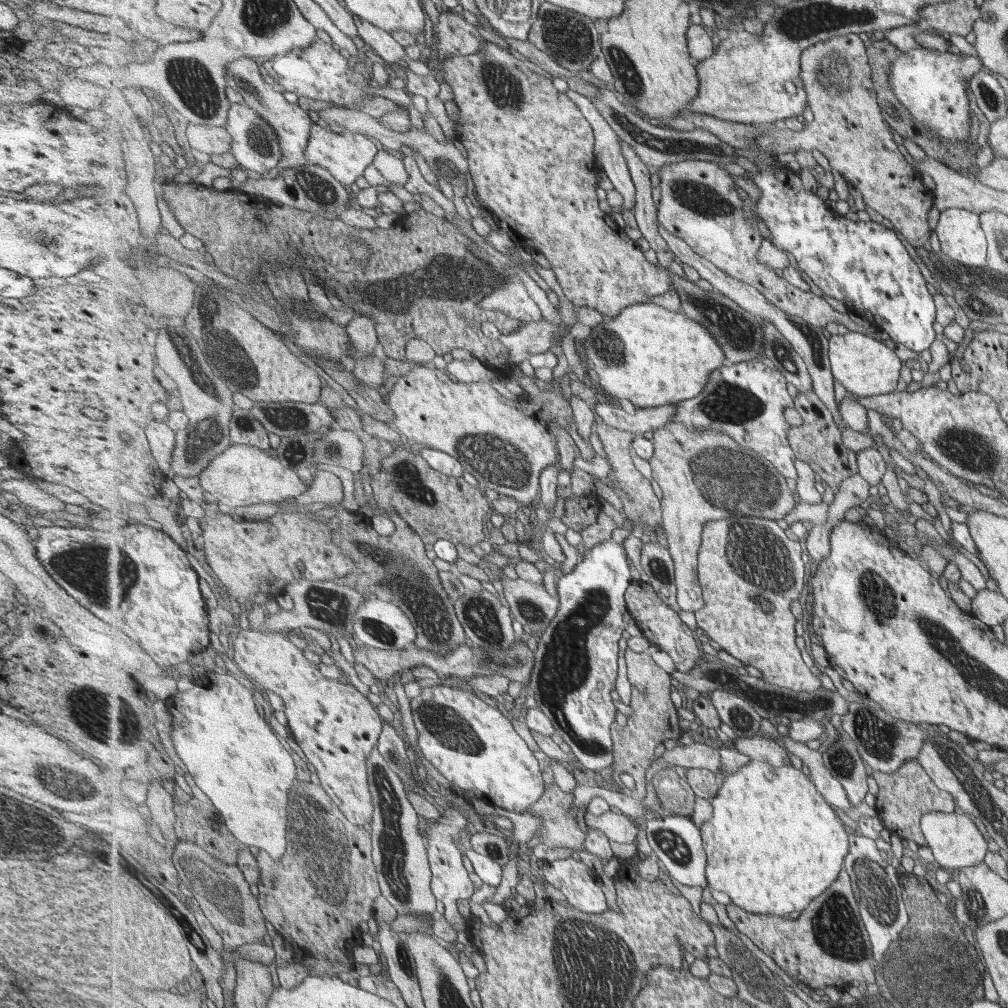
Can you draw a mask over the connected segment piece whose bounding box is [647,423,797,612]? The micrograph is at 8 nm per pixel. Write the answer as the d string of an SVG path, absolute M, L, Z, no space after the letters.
M670 423L669 425L652 430L653 446L655 452L651 460L647 460L651 470L652 480L661 490L663 529L667 549L673 566L675 566L675 588L677 588L677 604L683 611L697 612L705 606L703 590L698 575L700 563L701 540L703 540L703 528L709 520L721 520L729 516L747 515L758 516L759 519L770 523L772 520L785 518L795 508L795 495L791 492L787 478L769 463L761 454L753 448L747 448L738 443L729 433L707 429L698 431L689 425Z

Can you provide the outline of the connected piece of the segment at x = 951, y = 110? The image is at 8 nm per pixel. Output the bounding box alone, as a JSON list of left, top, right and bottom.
[890,48,983,144]

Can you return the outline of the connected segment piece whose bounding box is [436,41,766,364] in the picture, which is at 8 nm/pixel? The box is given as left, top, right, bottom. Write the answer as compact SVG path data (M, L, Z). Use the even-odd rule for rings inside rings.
M489 41L484 42L482 51L479 51L478 54L467 57L447 56L444 57L442 63L443 65L441 66L441 62L439 62L436 74L440 79L446 81L454 92L453 100L460 110L456 127L457 137L465 145L466 151L468 152L467 157L470 164L470 174L473 178L478 197L489 208L500 229L511 234L519 242L520 246L538 251L549 260L550 266L557 275L557 280L562 286L566 298L574 305L575 309L578 307L594 308L599 312L603 312L608 318L611 318L619 316L624 308L651 302L651 298L661 296L661 294L671 291L672 286L675 285L682 298L682 311L685 312L690 319L704 324L710 330L712 336L716 338L717 342L721 344L721 348L724 349L725 364L766 359L765 328L762 323L763 319L760 316L749 312L748 309L742 307L737 301L731 300L731 298L728 298L725 294L721 294L718 290L703 290L703 288L699 288L695 282L675 275L669 268L647 262L647 258L643 256L641 248L637 246L635 241L629 239L629 236L625 235L616 214L610 211L605 212L601 208L597 187L599 186L599 180L597 180L597 170L595 168L595 161L597 159L595 153L596 133L589 119L584 115L584 112L580 109L576 101L571 100L566 93L559 92L559 90L553 86L553 80L551 80L551 78L545 78L545 76L541 76L541 74L536 74L531 70L527 62L518 60L511 52L508 52L507 49L499 48L496 43L494 44Z

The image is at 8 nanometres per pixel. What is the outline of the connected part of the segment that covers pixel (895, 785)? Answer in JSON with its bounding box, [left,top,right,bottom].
[873,760,958,847]

